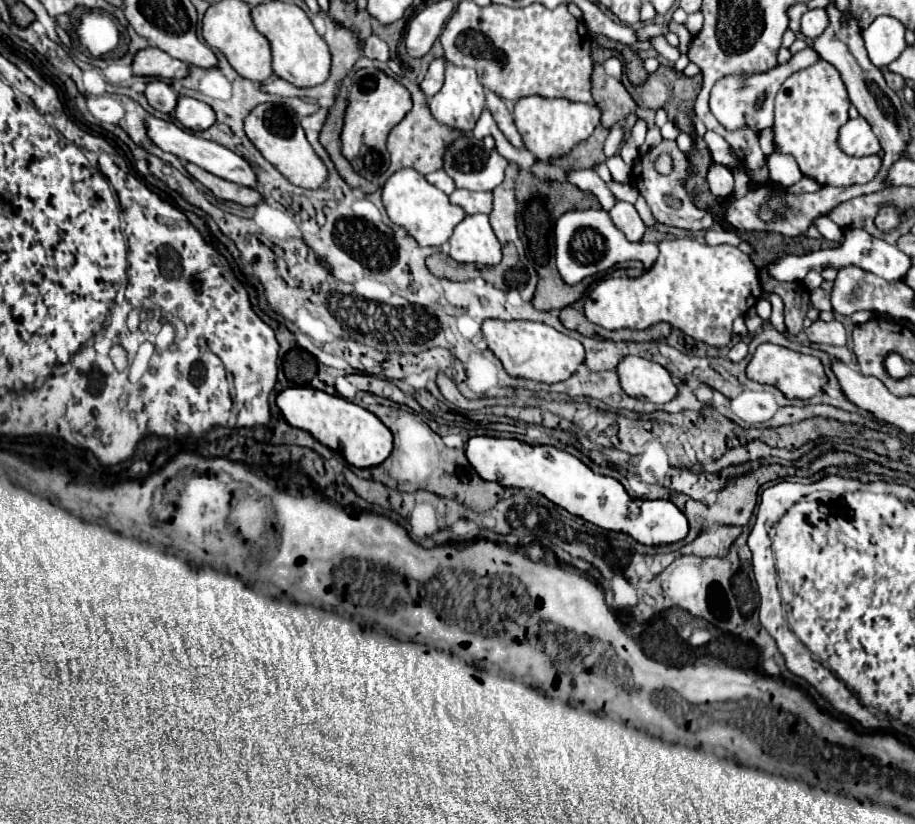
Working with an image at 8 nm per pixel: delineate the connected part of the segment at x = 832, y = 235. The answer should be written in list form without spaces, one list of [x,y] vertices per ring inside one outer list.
[[[819,215],[819,217],[815,219],[815,225],[817,225],[819,233],[821,233],[825,239],[829,239],[829,241],[841,241],[841,239],[843,239],[843,231],[841,231],[841,227],[839,227],[837,223],[833,223],[831,217],[827,217],[827,215]]]

